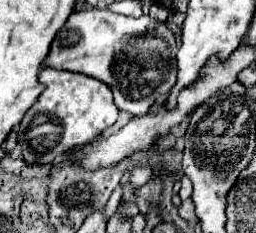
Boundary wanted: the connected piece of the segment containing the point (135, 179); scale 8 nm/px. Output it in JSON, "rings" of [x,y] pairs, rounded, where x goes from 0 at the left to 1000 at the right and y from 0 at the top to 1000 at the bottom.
{"rings":[[[527,712],[512,721],[512,755],[504,755],[504,790],[520,815],[543,815],[559,790],[574,790],[590,764],[590,721],[582,712]]]}

